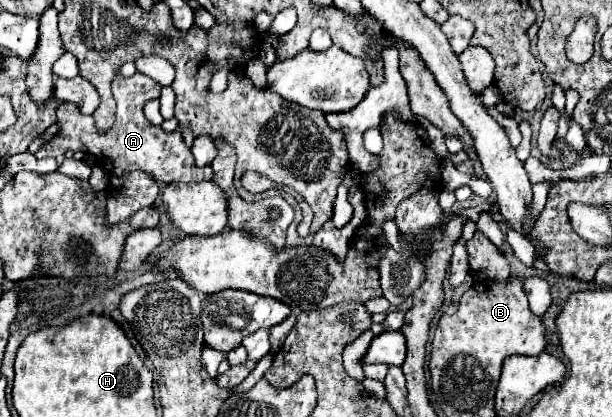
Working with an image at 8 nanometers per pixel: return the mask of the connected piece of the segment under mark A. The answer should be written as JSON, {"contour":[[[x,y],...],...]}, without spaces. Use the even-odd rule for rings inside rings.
{"contour":[[[136,73],[136,75],[126,77],[126,79],[116,77],[114,99],[118,103],[118,109],[116,109],[116,123],[110,127],[110,131],[96,131],[94,119],[82,115],[80,109],[76,109],[76,103],[58,105],[56,113],[58,113],[60,133],[50,143],[46,143],[36,153],[36,157],[38,159],[58,157],[58,155],[64,155],[66,151],[72,149],[72,151],[84,151],[84,153],[96,157],[96,163],[114,175],[124,175],[124,173],[140,169],[164,185],[176,183],[176,181],[200,181],[200,179],[204,179],[204,171],[200,167],[196,167],[194,155],[192,155],[190,147],[184,143],[182,135],[178,131],[166,133],[162,127],[152,125],[144,117],[144,111],[142,111],[144,105],[150,99],[158,99],[160,89],[162,87],[156,81],[152,81],[150,77],[146,77],[142,73]]]}

